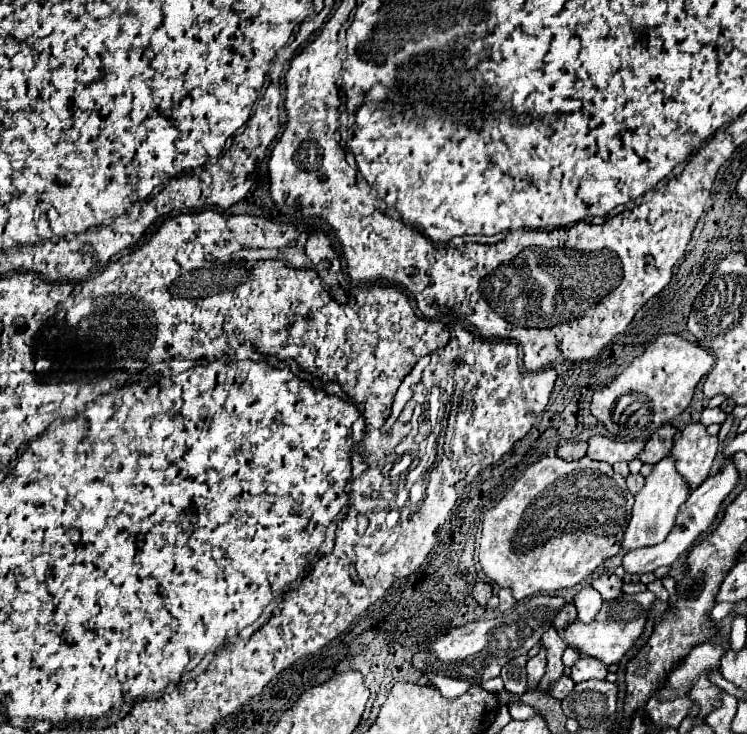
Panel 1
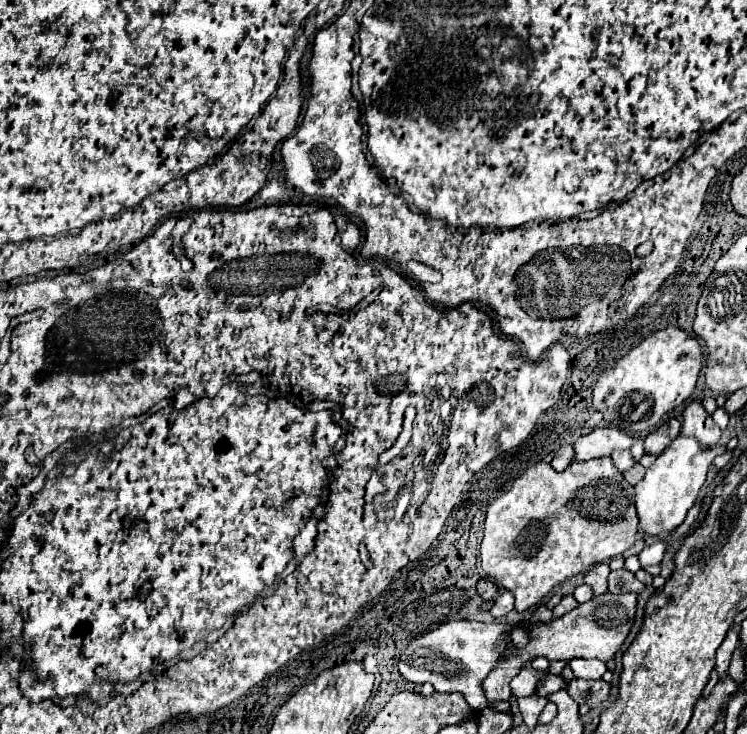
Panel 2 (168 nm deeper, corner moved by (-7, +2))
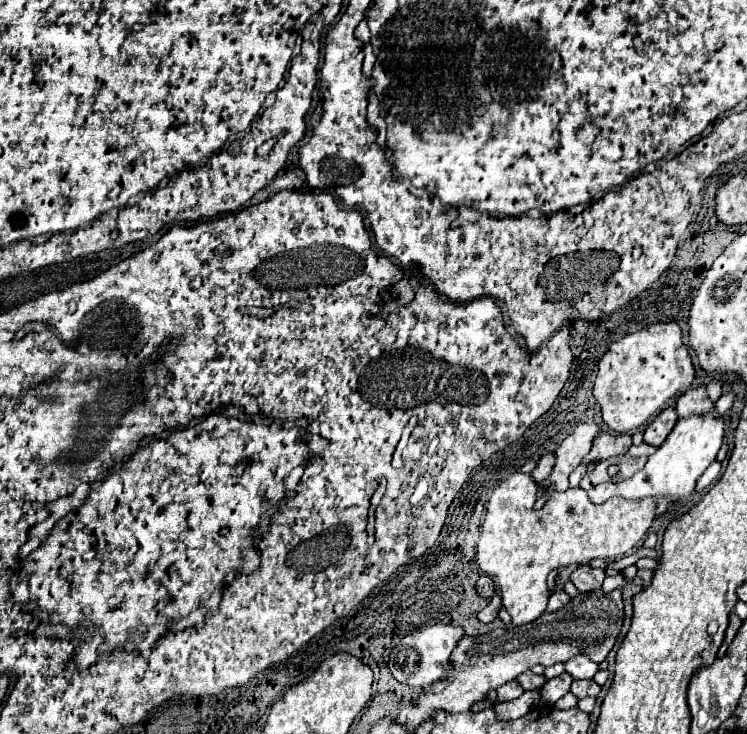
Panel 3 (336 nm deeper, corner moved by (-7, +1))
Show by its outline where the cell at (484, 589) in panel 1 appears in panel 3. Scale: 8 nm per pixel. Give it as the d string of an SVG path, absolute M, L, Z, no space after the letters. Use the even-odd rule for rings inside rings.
M481 575L477 579L477 593L483 597L483 599L491 599L495 595L495 583L493 579L489 579L487 575Z

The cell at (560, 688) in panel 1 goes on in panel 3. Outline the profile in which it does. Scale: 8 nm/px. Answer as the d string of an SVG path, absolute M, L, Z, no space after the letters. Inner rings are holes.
M533 671L521 673L521 675L517 677L517 681L521 683L523 689L529 689L529 691L539 691L539 689L547 683L547 679L545 679L543 675L533 675Z

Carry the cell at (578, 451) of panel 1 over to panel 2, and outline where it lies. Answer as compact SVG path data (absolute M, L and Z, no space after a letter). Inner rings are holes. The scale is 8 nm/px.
M561 446L561 448L555 452L555 456L553 456L553 460L551 460L551 466L553 466L557 472L563 472L563 470L569 466L569 462L571 462L571 452L573 452L571 446Z

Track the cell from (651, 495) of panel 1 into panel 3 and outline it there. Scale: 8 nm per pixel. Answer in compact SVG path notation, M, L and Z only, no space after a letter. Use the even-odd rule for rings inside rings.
M715 411L711 415L703 415L703 417L679 419L677 425L673 427L673 431L669 433L669 437L665 439L665 443L661 447L657 447L657 451L647 459L647 463L641 471L637 471L631 479L625 479L619 483L601 483L601 485L593 487L589 491L589 499L595 504L601 504L613 495L623 497L623 499L669 497L675 503L679 503L679 501L687 499L689 495L693 495L699 477L715 461L717 451L723 443L723 433L725 433L723 419Z

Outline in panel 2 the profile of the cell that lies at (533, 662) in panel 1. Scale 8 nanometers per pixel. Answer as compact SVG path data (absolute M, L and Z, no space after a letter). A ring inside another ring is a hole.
M523 668L523 672L519 672L519 676L515 676L511 680L511 692L515 698L523 698L523 696L531 696L535 694L535 684L537 680L547 674L547 672L539 672L539 670L533 670L533 668Z

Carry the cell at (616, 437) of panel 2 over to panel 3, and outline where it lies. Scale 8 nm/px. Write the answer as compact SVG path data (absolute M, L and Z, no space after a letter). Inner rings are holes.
M583 423L579 425L555 451L557 463L549 479L540 482L539 486L545 484L555 485L557 491L565 491L569 487L569 473L583 461L583 457L591 451L591 441L601 433L601 427L597 423Z

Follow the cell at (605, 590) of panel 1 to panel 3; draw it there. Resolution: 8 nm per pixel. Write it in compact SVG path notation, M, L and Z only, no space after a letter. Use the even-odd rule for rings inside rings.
M579 565L579 567L571 573L573 585L575 585L579 591L583 591L583 593L601 589L603 579L605 579L605 571L603 571L603 569L593 569L591 565Z

